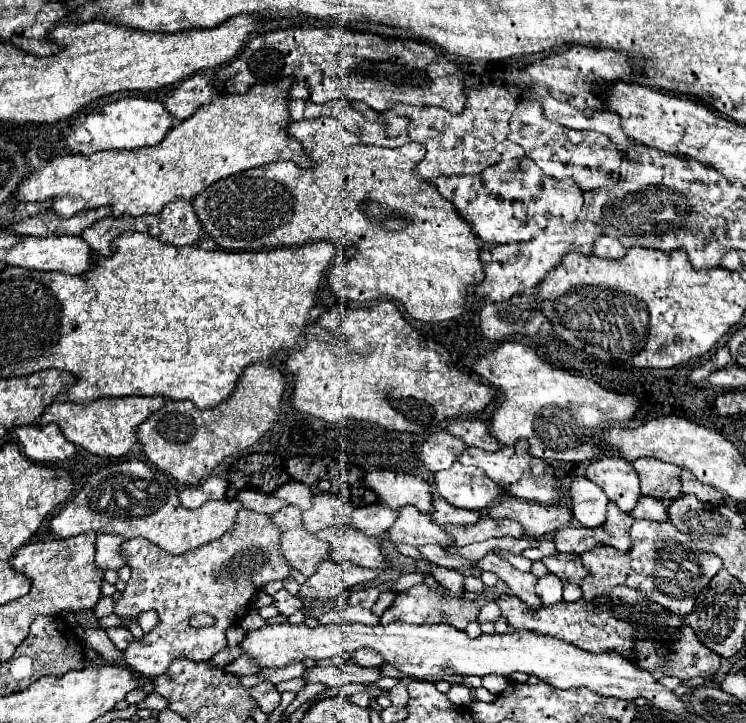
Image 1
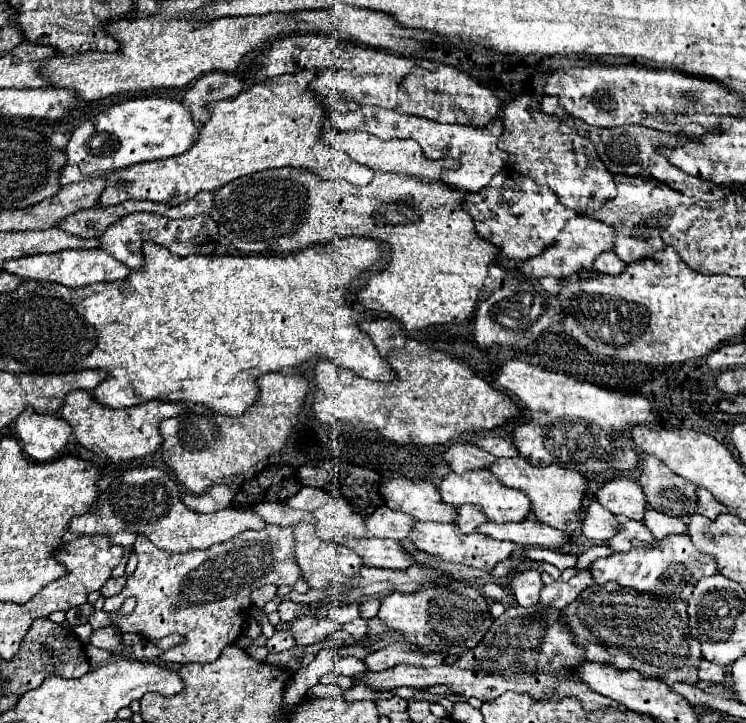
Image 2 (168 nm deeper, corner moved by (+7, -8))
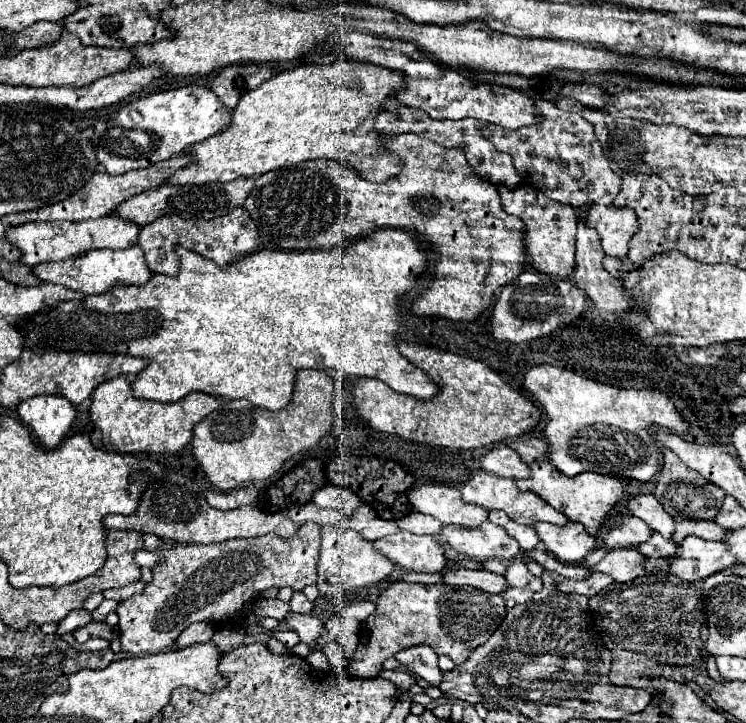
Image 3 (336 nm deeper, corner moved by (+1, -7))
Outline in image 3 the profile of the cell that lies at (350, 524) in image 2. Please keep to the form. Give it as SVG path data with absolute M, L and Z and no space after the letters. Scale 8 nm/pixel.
M362 503L350 515L350 523L352 523L352 529L358 531L362 535L362 539L366 539L366 541L376 541L376 539L382 539L384 535L390 535L390 533L398 531L394 521L380 519L376 515L376 511L372 507L368 507L366 503Z

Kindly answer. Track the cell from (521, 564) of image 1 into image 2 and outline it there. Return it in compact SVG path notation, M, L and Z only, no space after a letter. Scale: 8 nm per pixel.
M416 522L414 530L408 536L422 552L440 558L444 562L456 562L456 564L464 564L464 566L474 566L486 572L492 572L494 566L502 560L506 560L512 550L514 544L510 544L508 540L494 540L490 536L484 534L462 534L458 532L458 528L454 524L438 524L438 522Z

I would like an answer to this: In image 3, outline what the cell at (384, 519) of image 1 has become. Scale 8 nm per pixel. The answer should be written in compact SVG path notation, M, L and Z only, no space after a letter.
M410 511L406 517L398 519L398 529L402 531L410 531L410 533L416 533L416 535L436 535L440 531L440 521L424 515L424 513L418 513L418 511Z

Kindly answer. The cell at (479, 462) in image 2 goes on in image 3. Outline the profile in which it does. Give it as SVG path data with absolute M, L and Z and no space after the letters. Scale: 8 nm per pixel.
M498 445L480 457L480 465L484 471L500 477L526 477L528 465L516 457L516 451L508 449L508 445Z

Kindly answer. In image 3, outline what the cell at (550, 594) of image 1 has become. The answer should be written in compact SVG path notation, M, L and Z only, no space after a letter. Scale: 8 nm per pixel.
M516 559L514 563L510 563L510 565L506 567L504 577L506 577L506 581L508 581L510 587L530 589L530 591L534 591L534 593L536 593L536 591L542 591L542 579L536 577L536 575L532 575L532 573L526 569L524 561L520 561L520 559Z

